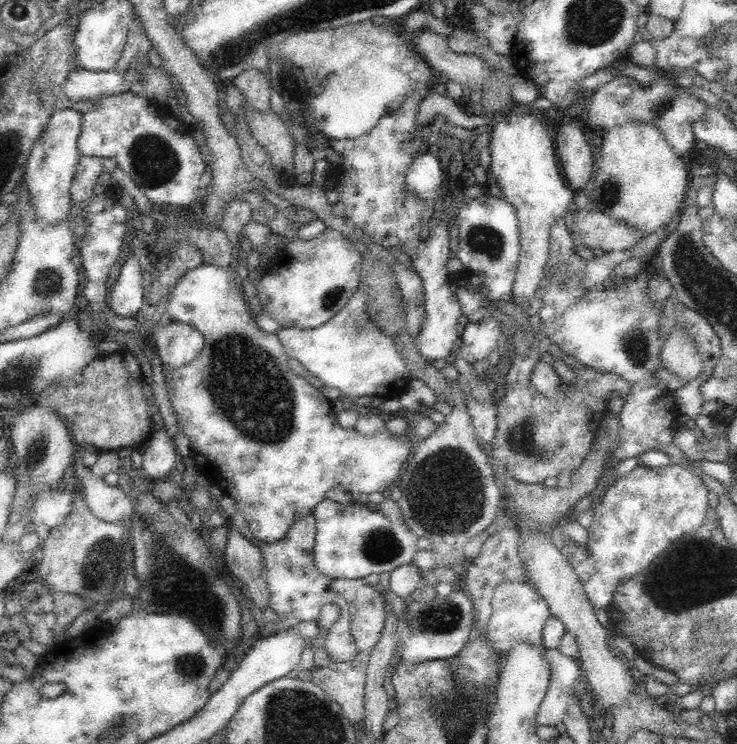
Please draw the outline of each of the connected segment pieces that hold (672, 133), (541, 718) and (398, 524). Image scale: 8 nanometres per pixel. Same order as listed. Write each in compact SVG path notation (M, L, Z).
M614 75L604 86L594 90L594 96L587 100L586 121L595 126L598 132L604 132L625 122L644 122L652 124L666 138L672 149L683 159L693 149L694 143L699 143L694 137L692 124L698 119L708 105L688 89L678 85L666 85L664 81L652 82L644 86L628 75Z
M557 648L547 649L545 659L551 670L551 679L544 700L537 712L537 726L556 726L567 714L570 692L578 678L583 676L577 658L562 654Z
M324 499L313 510L316 523L314 565L331 579L364 579L369 574L392 572L404 563L417 561L418 537L405 521L392 521L380 510L362 506L354 500L334 502Z

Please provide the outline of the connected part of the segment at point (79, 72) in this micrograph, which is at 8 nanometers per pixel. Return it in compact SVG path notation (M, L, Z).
M76 69L68 75L62 89L64 96L73 103L79 100L94 101L102 96L120 96L129 92L130 84L124 79L126 70L110 71Z

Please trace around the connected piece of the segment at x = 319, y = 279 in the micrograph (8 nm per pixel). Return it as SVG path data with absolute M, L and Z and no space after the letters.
M326 229L321 235L311 240L303 240L297 235L290 235L282 251L265 264L264 276L255 285L261 307L282 328L316 328L338 314L354 292L359 289L360 264L362 264L360 244L341 231Z

